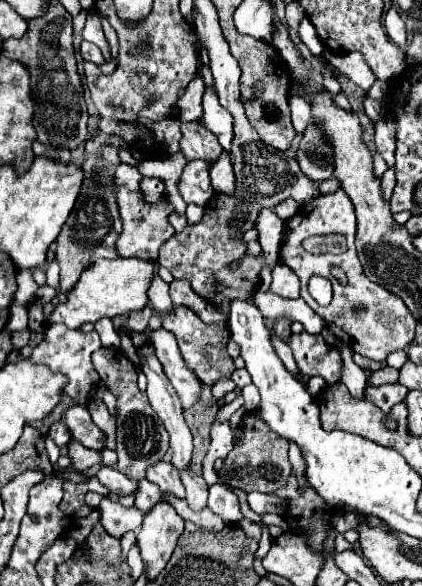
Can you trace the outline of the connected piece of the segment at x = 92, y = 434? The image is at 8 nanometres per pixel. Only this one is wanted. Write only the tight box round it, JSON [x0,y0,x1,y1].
[63,405,103,451]

